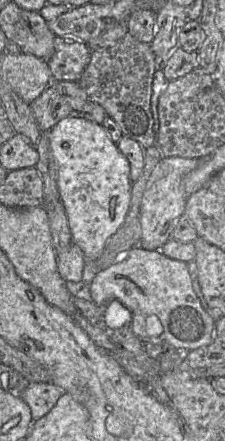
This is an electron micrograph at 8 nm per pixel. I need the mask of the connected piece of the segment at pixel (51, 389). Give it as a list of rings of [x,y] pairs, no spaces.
[[[29,382],[18,394],[30,407],[33,421],[46,415],[65,390],[53,383]]]

